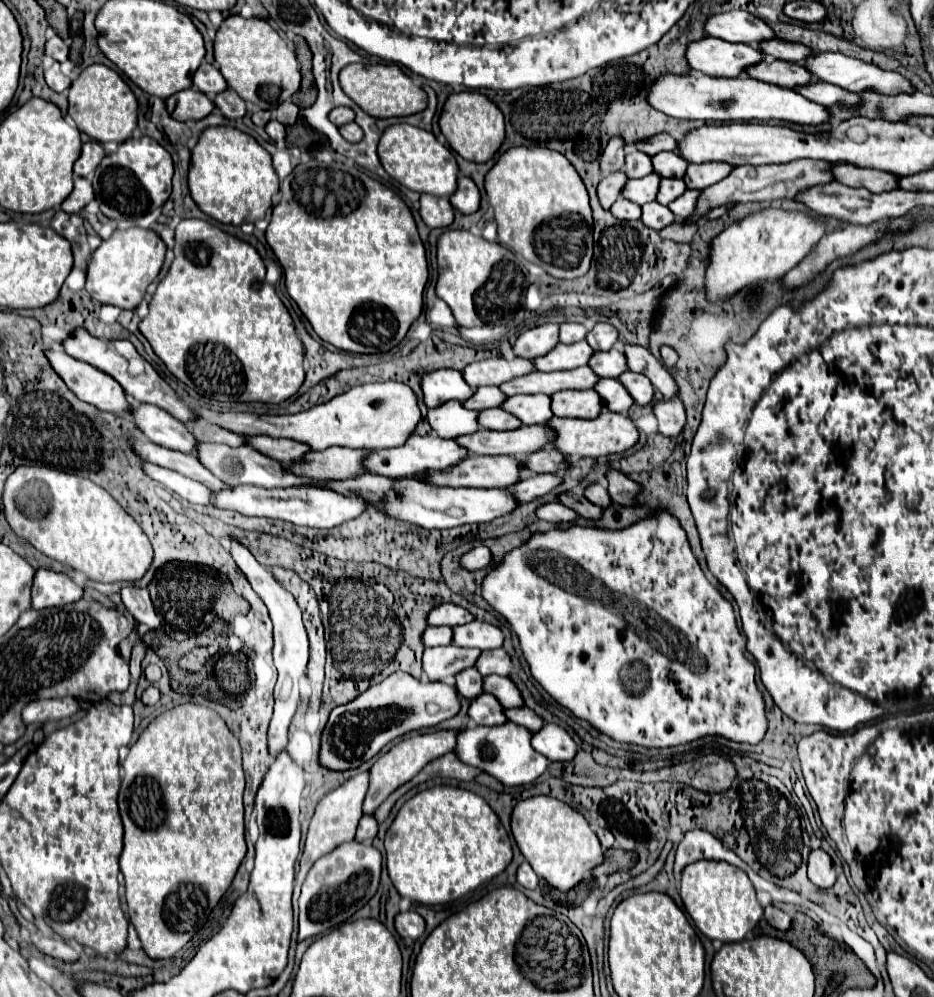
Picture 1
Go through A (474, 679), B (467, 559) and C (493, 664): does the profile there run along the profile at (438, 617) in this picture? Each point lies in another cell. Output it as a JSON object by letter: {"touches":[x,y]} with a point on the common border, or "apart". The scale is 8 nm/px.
{"A":"apart","B":"apart","C":"apart"}

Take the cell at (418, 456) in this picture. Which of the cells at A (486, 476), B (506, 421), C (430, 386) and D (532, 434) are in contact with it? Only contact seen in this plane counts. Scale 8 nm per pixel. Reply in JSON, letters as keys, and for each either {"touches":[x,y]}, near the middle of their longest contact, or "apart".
{"A":{"touches":[447,468]},"B":"apart","C":"apart","D":{"touches":[461,447]}}

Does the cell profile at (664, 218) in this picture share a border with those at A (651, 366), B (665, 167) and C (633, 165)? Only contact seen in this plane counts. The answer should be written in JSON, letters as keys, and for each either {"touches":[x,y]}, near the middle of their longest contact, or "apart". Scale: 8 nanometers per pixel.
{"A":"apart","B":"apart","C":"apart"}

